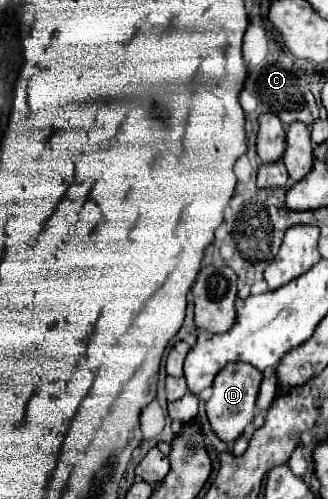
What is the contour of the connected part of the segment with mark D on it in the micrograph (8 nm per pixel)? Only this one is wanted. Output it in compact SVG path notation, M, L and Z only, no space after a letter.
M231 362L217 374L213 382L213 396L205 404L205 410L207 410L207 420L211 424L211 430L217 434L221 442L227 442L231 446L243 434L247 424L251 424L253 406L255 406L261 380L263 380L263 374L243 362Z

